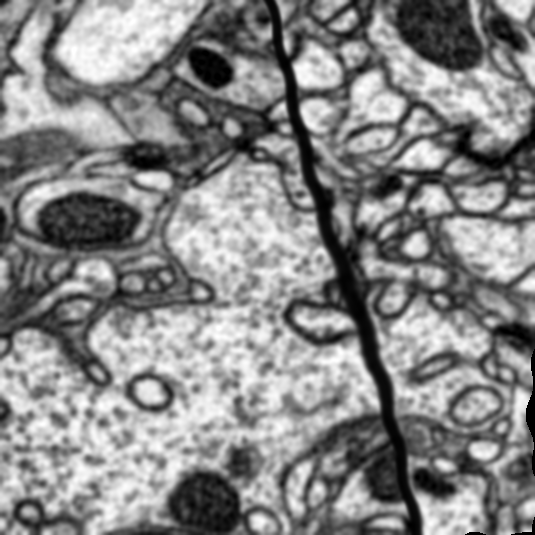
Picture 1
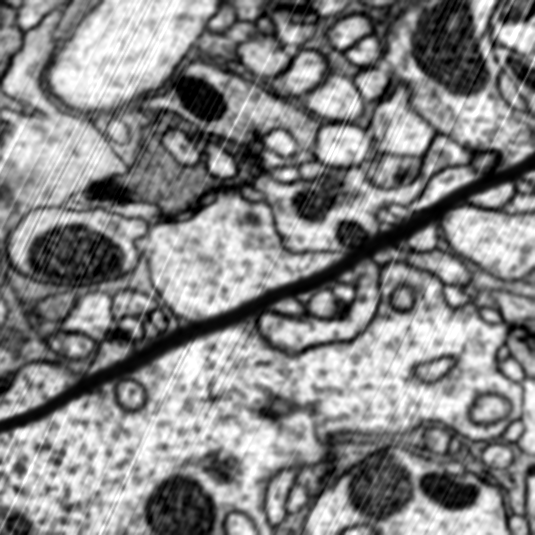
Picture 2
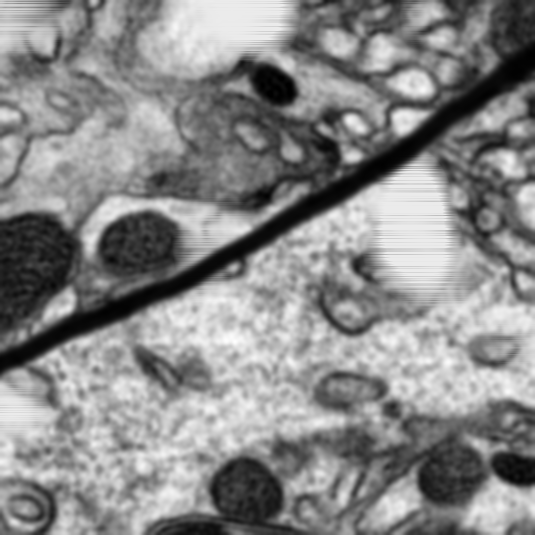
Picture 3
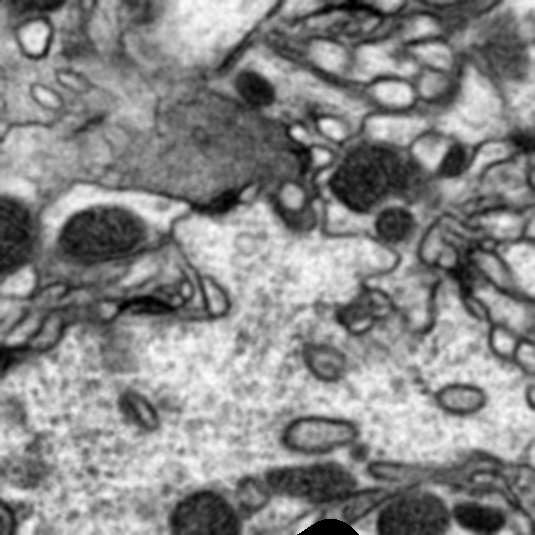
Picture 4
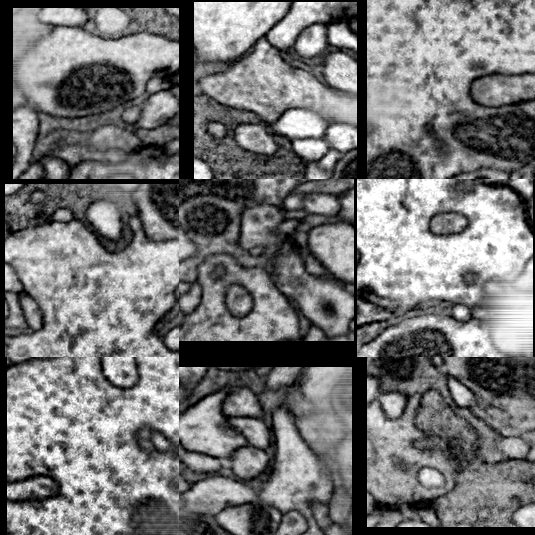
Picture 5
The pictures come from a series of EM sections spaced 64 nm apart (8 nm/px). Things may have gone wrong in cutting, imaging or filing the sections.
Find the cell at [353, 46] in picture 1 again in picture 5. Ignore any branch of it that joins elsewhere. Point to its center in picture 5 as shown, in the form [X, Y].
[249, 463]

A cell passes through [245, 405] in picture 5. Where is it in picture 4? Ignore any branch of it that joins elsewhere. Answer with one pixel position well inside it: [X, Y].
[420, 27]

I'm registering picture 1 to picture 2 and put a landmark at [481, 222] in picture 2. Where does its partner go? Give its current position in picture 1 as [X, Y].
[477, 227]

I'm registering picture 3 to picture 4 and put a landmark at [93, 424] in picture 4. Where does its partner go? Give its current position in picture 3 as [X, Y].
[120, 396]

